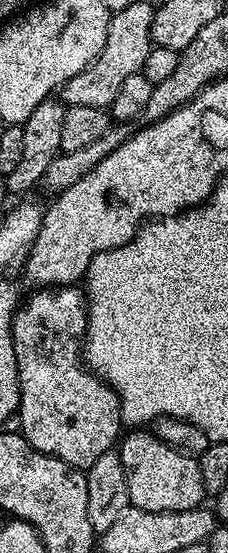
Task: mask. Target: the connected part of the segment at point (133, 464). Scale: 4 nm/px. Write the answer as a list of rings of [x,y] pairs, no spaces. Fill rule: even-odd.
[[[131,430],[122,437],[117,451],[121,466],[127,471],[127,498],[132,508],[150,512],[180,512],[193,510],[204,503],[198,459],[188,452],[178,452],[161,442],[150,430]]]

